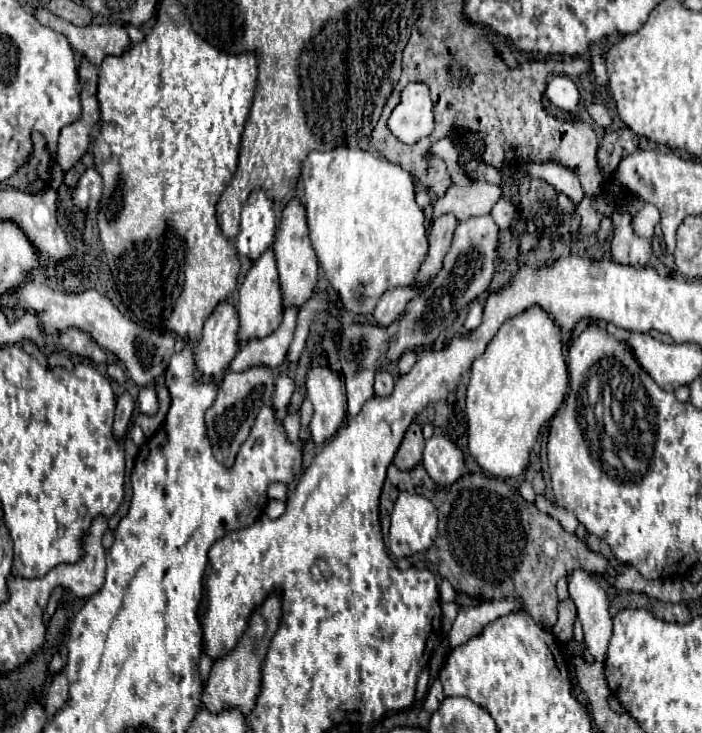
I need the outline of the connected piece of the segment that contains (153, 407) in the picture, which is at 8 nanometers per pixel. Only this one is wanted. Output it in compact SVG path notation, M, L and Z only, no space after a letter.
M148 385L142 387L136 399L138 411L146 413L146 415L154 415L158 411L158 393L156 393L156 385Z

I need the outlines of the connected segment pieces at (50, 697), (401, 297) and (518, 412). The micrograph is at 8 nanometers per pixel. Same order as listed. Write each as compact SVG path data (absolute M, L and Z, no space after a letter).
M64 673L54 675L45 694L45 710L48 717L58 713L68 699L69 683Z
M398 287L398 289L388 289L376 309L374 309L374 319L378 321L378 325L390 325L406 307L406 303L412 297L418 297L420 289L412 289L412 287Z
M538 305L528 307L520 315L508 319L488 343L486 351L472 363L468 383L466 415L468 415L468 447L478 465L494 477L518 477L528 465L530 451L538 439L540 427L548 423L562 405L568 389L566 361L562 357L562 329Z

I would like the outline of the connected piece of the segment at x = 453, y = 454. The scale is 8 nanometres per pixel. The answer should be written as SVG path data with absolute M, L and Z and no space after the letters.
M434 435L426 441L422 465L440 485L452 485L466 471L462 449L444 435Z

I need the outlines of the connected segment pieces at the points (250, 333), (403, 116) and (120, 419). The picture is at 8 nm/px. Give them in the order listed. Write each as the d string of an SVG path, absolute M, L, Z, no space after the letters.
M266 249L250 267L250 271L244 277L244 283L240 285L240 299L238 299L238 311L240 311L240 343L246 343L252 337L266 337L274 329L278 329L282 321L282 289L278 281L278 269L274 261L274 251Z
M414 79L410 81L402 95L400 103L392 109L388 119L390 133L402 143L416 143L428 137L434 129L434 111L432 111L432 97L426 81Z
M124 393L118 397L116 401L116 415L114 415L114 437L116 439L122 439L126 429L128 429L128 423L132 419L132 413L134 413L134 399L130 393Z

